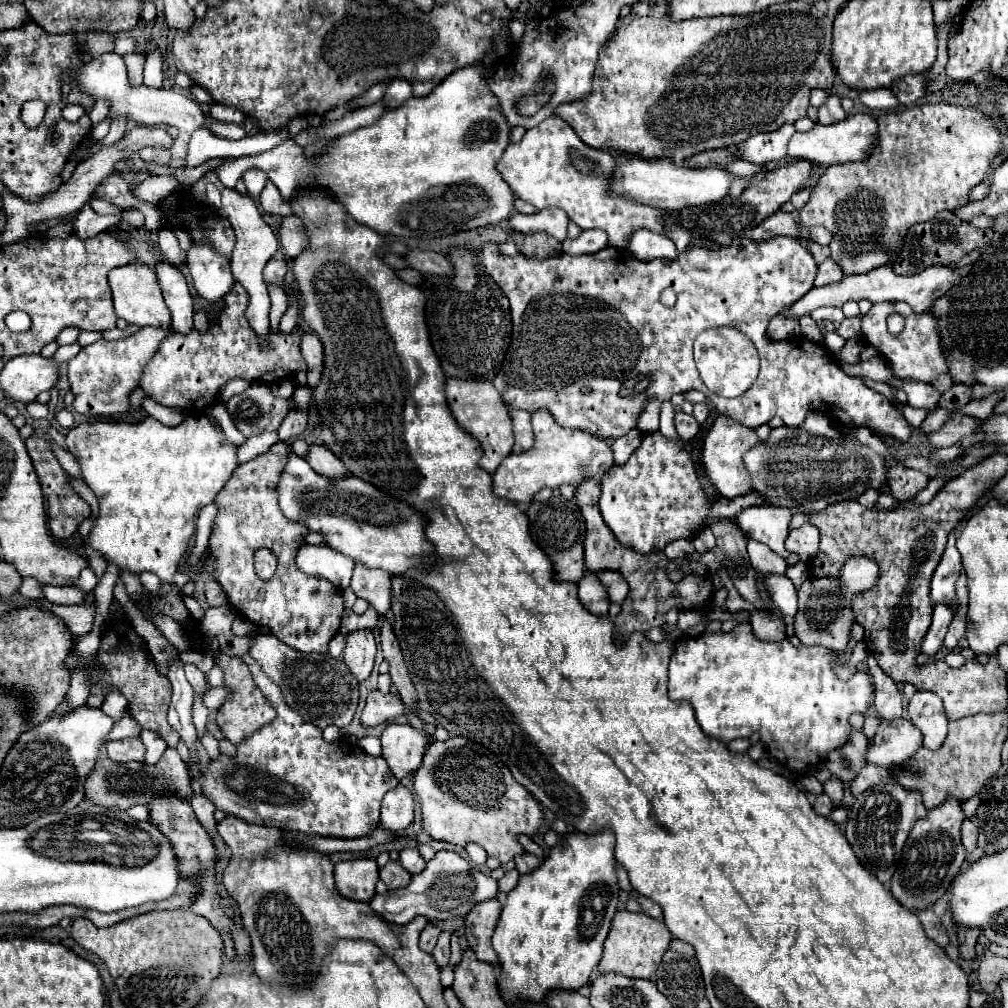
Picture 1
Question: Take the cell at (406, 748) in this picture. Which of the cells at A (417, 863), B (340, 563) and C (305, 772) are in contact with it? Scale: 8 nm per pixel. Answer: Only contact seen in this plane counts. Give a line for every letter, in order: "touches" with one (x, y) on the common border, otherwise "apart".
A: apart
B: apart
C: touches (389, 768)

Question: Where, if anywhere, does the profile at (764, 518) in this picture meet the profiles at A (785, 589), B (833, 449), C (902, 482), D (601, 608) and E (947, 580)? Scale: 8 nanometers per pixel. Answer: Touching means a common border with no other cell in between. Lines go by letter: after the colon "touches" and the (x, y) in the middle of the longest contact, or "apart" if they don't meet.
A: apart
B: touches (778, 506)
C: apart
D: apart
E: apart

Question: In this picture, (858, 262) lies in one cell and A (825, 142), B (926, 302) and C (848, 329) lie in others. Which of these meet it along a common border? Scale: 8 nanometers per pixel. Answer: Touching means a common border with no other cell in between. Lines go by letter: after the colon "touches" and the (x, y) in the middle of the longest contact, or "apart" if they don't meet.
A: touches (859, 159)
B: touches (870, 270)
C: apart

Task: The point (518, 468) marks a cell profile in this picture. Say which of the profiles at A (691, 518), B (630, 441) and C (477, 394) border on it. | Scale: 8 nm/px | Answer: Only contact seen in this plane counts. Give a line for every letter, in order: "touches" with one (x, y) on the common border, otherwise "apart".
A: touches (607, 471)
B: touches (612, 452)
C: touches (500, 463)

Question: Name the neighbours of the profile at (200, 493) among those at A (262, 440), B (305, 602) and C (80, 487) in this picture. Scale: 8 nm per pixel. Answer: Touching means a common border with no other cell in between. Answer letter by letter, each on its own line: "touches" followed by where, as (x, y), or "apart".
A: touches (237, 454)
B: touches (224, 484)
C: touches (90, 489)

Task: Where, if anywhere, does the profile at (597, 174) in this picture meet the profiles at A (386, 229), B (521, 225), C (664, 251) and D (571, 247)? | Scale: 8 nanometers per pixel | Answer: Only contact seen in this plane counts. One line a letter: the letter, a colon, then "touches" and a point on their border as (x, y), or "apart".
A: touches (500, 173)
B: touches (558, 207)
C: touches (660, 233)
D: touches (600, 229)

